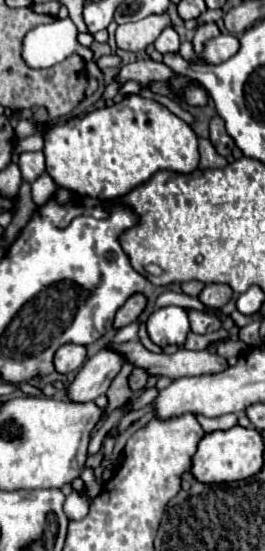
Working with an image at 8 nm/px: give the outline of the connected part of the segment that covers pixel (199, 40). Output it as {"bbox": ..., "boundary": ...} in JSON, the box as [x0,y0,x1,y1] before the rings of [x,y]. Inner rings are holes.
{"bbox":[192,22,220,52],"boundary":[[[214,22],[210,24],[202,24],[196,28],[196,34],[192,38],[192,46],[194,46],[194,52],[202,52],[204,44],[210,40],[210,38],[216,38],[220,32],[218,32],[218,26]]]}

